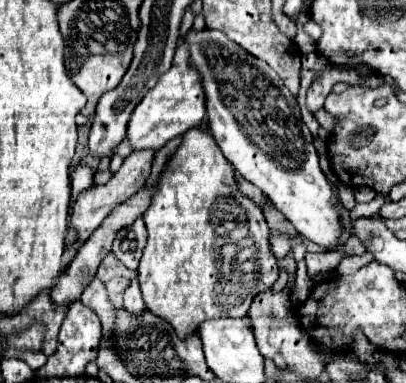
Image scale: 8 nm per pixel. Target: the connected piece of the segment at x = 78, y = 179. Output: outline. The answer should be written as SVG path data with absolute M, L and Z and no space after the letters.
M75 165L71 167L69 171L69 177L71 177L71 203L75 203L75 195L79 195L79 191L85 191L87 187L93 187L95 181L93 181L93 175L95 171L89 167L89 165Z

